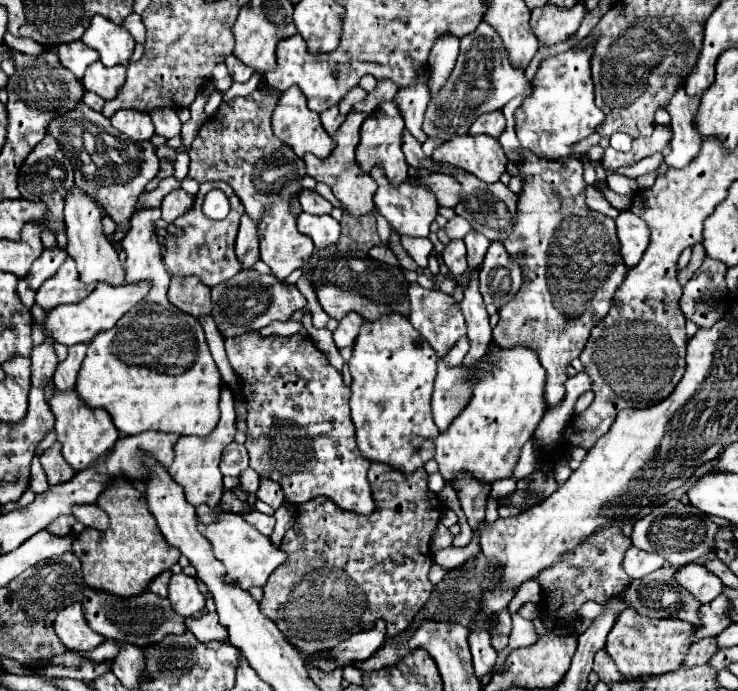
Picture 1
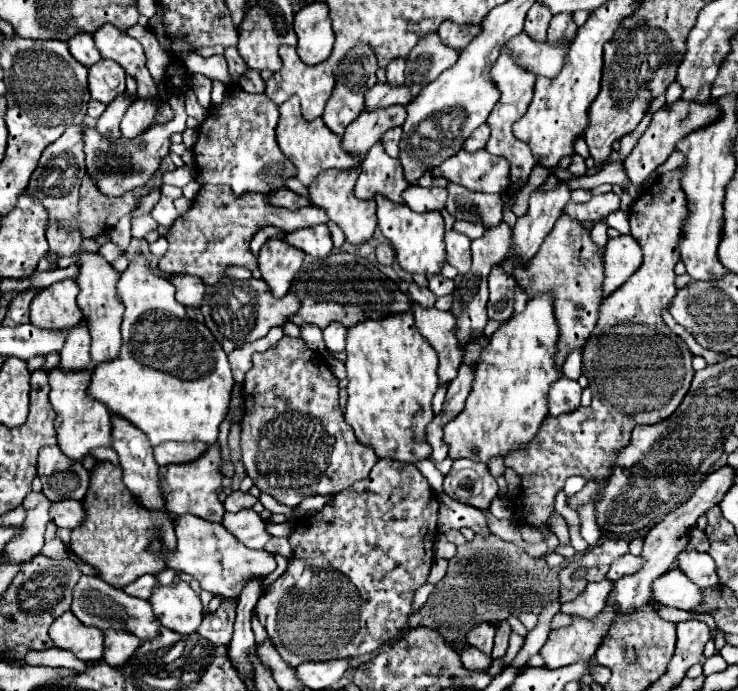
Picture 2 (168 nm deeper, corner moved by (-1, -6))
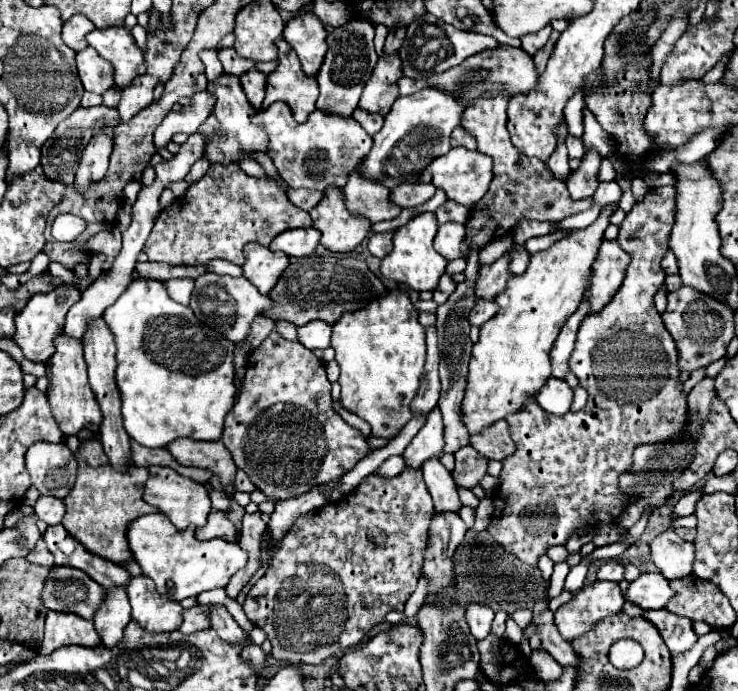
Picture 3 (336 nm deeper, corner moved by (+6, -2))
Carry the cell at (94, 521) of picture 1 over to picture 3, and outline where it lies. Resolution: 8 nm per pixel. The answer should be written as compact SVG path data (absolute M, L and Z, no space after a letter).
M41 495L35 503L35 513L47 525L59 525L65 515L65 503L51 495Z

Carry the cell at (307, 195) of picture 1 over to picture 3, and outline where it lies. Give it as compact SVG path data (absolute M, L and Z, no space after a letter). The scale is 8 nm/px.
M211 165L205 177L201 177L201 181L193 183L183 197L175 199L171 207L159 213L143 251L149 255L149 261L159 261L167 265L207 265L213 259L225 259L229 263L243 265L245 243L259 241L269 245L279 233L287 229L309 227L309 225L313 225L309 213L301 211L299 207L293 207L293 203L287 199L287 193L279 187L277 181L251 177L243 173L239 167Z

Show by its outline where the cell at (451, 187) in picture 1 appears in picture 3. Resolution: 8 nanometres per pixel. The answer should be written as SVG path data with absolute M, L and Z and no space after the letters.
M401 183L401 187L395 187L391 191L391 199L399 207L417 207L429 201L433 193L435 185L431 183Z

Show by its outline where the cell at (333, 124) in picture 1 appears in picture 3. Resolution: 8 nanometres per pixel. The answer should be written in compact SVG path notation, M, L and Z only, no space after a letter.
M351 19L345 25L341 25L329 33L329 37L327 37L329 51L317 73L317 83L321 89L319 99L317 99L319 111L323 111L325 115L337 115L343 119L353 115L353 111L357 109L361 91L363 91L365 83L369 81L373 67L377 63L373 37L375 37L375 29L371 27L371 23L365 23L365 19Z

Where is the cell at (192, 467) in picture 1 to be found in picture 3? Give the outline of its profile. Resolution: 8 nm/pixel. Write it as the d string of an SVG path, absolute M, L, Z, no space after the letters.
M149 467L149 479L145 483L143 497L147 499L149 505L159 507L161 513L165 513L173 521L173 525L177 525L177 529L185 529L189 525L203 527L211 511L211 499L209 499L207 489L201 483L189 477L183 477L171 467Z

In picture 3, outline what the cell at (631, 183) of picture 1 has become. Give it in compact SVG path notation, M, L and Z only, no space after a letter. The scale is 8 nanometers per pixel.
M499 93L499 95L485 95L473 101L471 107L465 109L463 115L463 127L475 135L477 139L477 151L493 157L493 181L489 185L489 191L485 197L473 207L469 213L469 219L465 223L467 235L465 243L461 247L463 257L469 247L485 247L489 241L509 233L513 225L521 219L537 219L537 221L563 221L565 217L571 217L579 211L587 211L593 207L593 199L579 199L573 201L565 181L557 181L549 175L549 169L543 161L535 159L529 161L527 155L523 155L509 139L507 133L507 105L511 95Z

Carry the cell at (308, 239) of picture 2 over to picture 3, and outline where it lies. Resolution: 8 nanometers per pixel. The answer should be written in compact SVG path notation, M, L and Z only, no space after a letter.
M315 227L297 229L297 231L283 231L281 235L277 235L277 239L273 239L269 249L283 251L285 255L291 255L291 257L309 257L315 253L319 239L321 239L321 235Z

